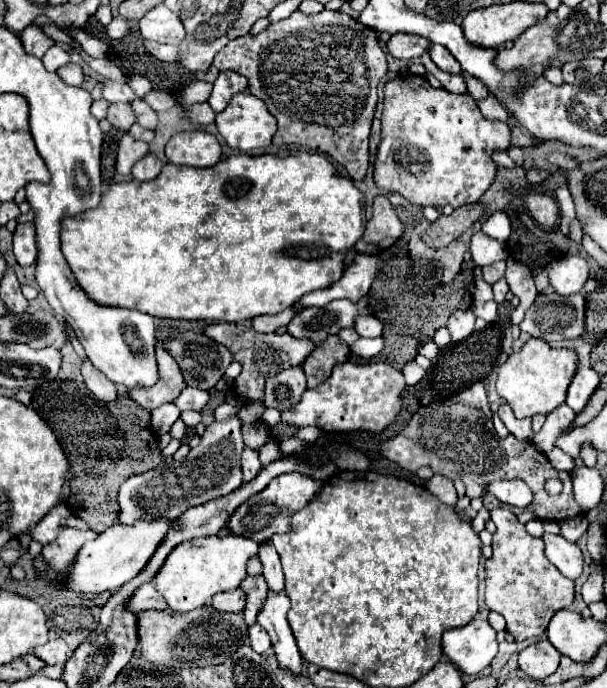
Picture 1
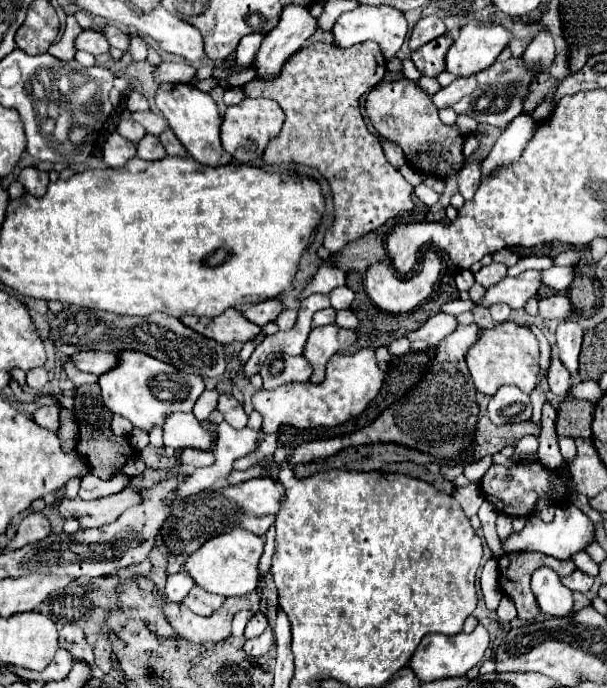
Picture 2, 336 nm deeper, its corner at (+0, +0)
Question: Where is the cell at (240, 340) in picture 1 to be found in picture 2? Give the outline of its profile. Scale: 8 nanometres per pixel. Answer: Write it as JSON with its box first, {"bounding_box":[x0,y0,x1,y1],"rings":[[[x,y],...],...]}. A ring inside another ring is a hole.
{"bounding_box":[180,309,260,343],"rings":[[[226,309],[218,317],[182,317],[180,319],[190,329],[198,331],[200,335],[214,339],[218,343],[246,343],[260,333],[260,327],[250,323],[240,311]]]}

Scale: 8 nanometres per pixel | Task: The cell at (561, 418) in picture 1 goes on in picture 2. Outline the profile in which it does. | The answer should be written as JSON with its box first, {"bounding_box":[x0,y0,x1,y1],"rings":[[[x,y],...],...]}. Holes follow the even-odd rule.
{"bounding_box":[548,349,572,395],"rings":[[[556,349],[552,351],[552,361],[548,367],[548,385],[550,385],[550,391],[556,395],[566,395],[572,385],[572,375],[564,367],[564,363],[558,359]]]}

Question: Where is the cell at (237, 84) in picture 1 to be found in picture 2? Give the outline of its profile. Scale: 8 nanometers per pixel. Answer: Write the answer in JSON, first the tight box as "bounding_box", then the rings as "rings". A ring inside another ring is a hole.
{"bounding_box":[254,5,316,79],"rings":[[[286,5],[280,13],[278,25],[266,33],[262,47],[256,55],[254,65],[258,65],[258,77],[268,79],[280,73],[286,59],[298,51],[308,37],[316,31],[316,17],[310,13],[308,7],[302,5]]]}

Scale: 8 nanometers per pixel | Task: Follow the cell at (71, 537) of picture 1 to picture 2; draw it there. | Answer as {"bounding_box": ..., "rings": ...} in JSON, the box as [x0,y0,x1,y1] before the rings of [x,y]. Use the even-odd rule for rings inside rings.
{"bounding_box":[56,487,142,529],"rings":[[[126,487],[116,495],[94,499],[94,501],[84,501],[80,497],[60,499],[56,509],[66,519],[76,517],[80,521],[82,529],[94,529],[94,527],[98,529],[102,525],[116,521],[128,507],[140,505],[140,503],[142,503],[142,489]]]}

